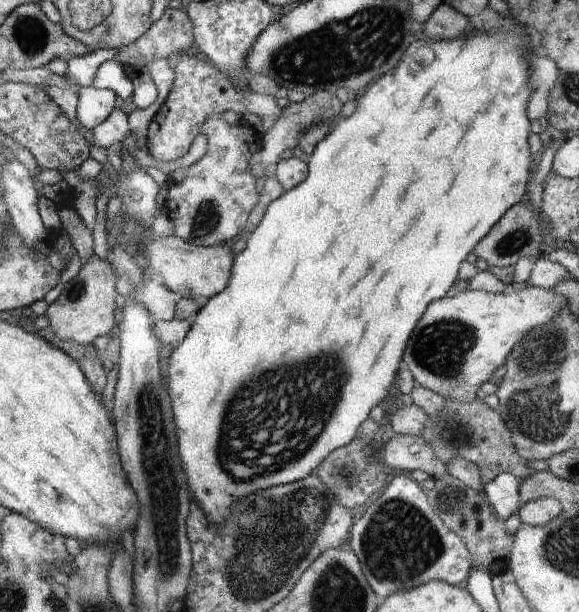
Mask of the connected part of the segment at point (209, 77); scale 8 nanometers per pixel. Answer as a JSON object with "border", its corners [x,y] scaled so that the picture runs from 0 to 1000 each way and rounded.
{"border":[[[337,80],[321,88],[309,88],[299,116],[299,144],[261,196],[252,222],[256,252],[276,265],[297,265],[323,252],[335,225],[345,219],[345,203],[352,203],[370,186],[382,188],[401,181],[420,188],[432,183],[468,201],[487,190],[489,176],[480,173],[478,162],[466,155],[439,152],[430,145],[404,144],[396,127]]]}

